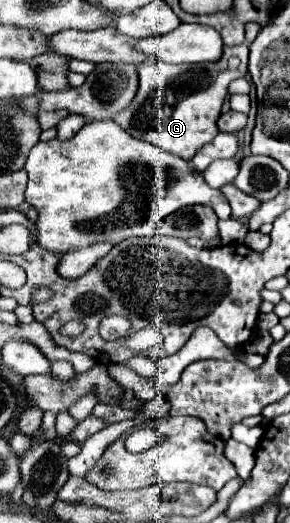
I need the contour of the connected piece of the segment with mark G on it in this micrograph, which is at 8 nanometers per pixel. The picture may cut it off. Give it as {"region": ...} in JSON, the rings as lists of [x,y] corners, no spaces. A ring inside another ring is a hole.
{"region":[[[247,24],[245,44],[223,48],[223,58],[215,64],[165,64],[159,60],[147,60],[137,66],[139,72],[139,90],[133,102],[117,114],[113,120],[125,128],[131,136],[147,140],[165,152],[189,160],[209,144],[217,134],[217,116],[221,114],[223,100],[227,96],[227,86],[235,78],[247,74],[249,44],[255,40],[261,30],[259,24]]]}

